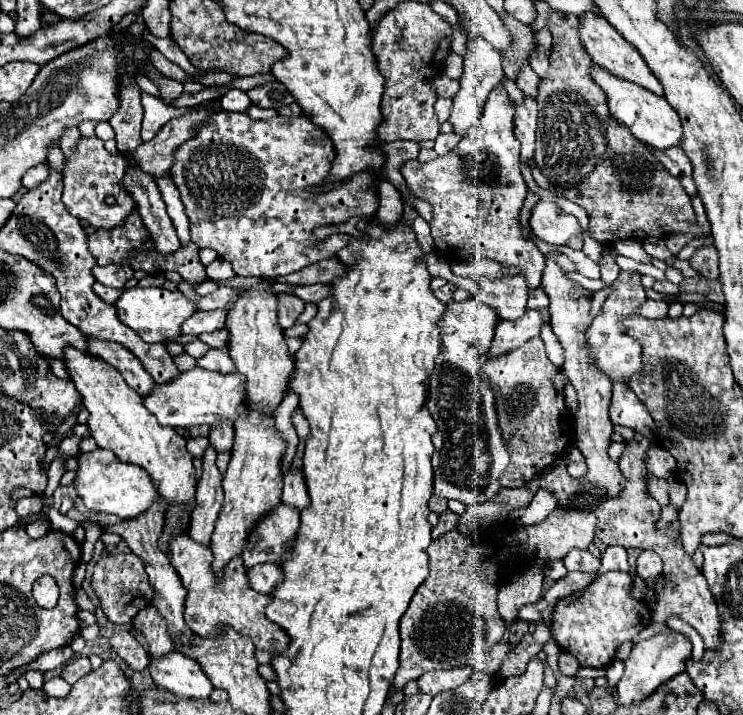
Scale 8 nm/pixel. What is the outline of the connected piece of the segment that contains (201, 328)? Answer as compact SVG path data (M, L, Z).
M198 310L192 318L188 318L182 324L182 334L204 334L204 332L216 332L222 330L226 322L226 310L212 310L204 312Z

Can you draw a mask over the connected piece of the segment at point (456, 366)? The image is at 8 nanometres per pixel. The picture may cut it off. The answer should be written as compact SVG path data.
M476 298L450 302L444 318L440 320L442 350L436 358L436 368L428 386L428 410L438 426L432 436L436 448L432 456L432 494L438 498L464 502L466 506L470 506L474 494L484 492L488 500L496 496L500 490L498 478L510 462L510 454L498 428L494 390L482 376L482 364L486 360L484 354L490 348L496 322L496 312Z

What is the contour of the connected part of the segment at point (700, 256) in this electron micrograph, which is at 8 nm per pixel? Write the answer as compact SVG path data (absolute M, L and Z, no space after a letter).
M714 246L710 248L700 248L694 252L694 256L690 258L690 264L696 272L700 272L704 278L710 278L710 280L716 280L720 276L720 270L718 270L718 252Z

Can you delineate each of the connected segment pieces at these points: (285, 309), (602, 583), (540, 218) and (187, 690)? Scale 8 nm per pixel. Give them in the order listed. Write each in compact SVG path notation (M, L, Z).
M278 294L278 324L282 328L290 328L296 318L304 312L304 302L290 294Z
M606 572L598 578L594 578L584 590L574 592L574 594L556 602L554 612L552 612L552 626L550 626L552 638L556 640L556 644L564 652L574 654L582 668L604 668L604 666L608 666L614 658L616 648L626 640L634 640L638 636L638 632L652 622L648 606L630 596L630 586L632 586L632 576L630 574L626 574L626 572Z
M542 198L532 206L530 228L540 240L556 246L564 246L572 236L582 236L580 224L574 216L560 210L554 200Z
M176 650L162 658L152 658L150 674L156 686L182 698L208 698L214 690L200 664Z

